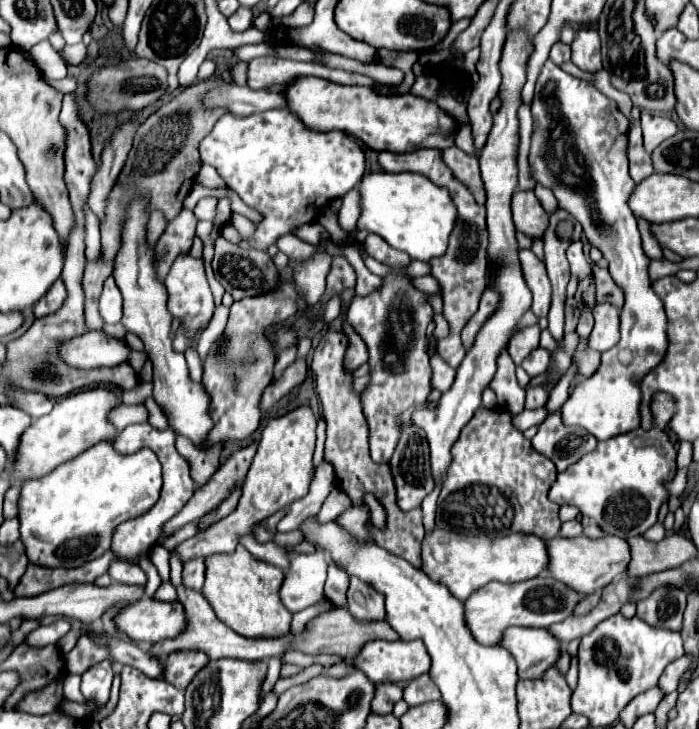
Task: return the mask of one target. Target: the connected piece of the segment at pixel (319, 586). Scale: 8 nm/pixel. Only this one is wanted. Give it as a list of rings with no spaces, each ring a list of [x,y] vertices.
[[[322,551],[302,553],[292,557],[284,583],[280,587],[280,601],[290,613],[298,613],[324,597],[328,559]]]

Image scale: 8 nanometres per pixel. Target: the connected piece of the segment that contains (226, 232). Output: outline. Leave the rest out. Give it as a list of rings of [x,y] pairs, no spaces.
[[[226,223],[226,225],[222,227],[220,235],[222,235],[226,241],[234,243],[234,245],[240,245],[240,243],[244,241],[244,237],[242,237],[242,235],[236,231],[236,227],[234,227],[234,225],[230,225],[230,223]]]

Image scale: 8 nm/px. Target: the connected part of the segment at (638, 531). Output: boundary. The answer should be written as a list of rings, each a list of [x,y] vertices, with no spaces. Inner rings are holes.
[[[654,395],[652,397],[652,429],[644,431],[642,427],[624,435],[616,435],[608,441],[600,441],[596,451],[586,453],[580,461],[570,465],[566,471],[558,473],[558,479],[554,481],[550,489],[550,499],[558,505],[574,505],[580,509],[584,517],[594,519],[608,535],[616,535],[622,539],[630,539],[636,535],[644,535],[658,517],[658,511],[662,503],[668,501],[668,483],[676,475],[676,449],[666,433],[668,419],[676,413],[676,403],[668,399],[668,395]]]

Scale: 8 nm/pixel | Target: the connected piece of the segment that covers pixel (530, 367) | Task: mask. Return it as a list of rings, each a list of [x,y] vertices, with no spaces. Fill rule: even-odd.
[[[534,349],[524,361],[522,361],[522,367],[524,371],[530,375],[530,377],[536,377],[536,375],[542,375],[550,365],[550,351],[548,349]]]

